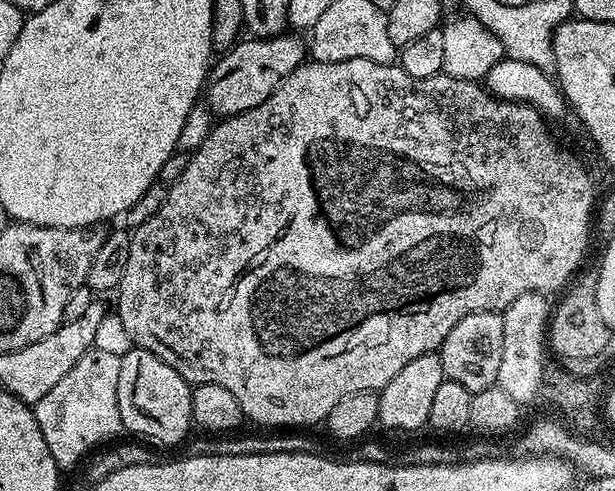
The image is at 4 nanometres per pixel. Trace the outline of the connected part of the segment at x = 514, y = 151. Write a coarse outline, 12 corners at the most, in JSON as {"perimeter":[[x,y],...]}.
{"perimeter":[[305,61],[131,231],[118,324],[260,426],[563,291],[549,119]]}

